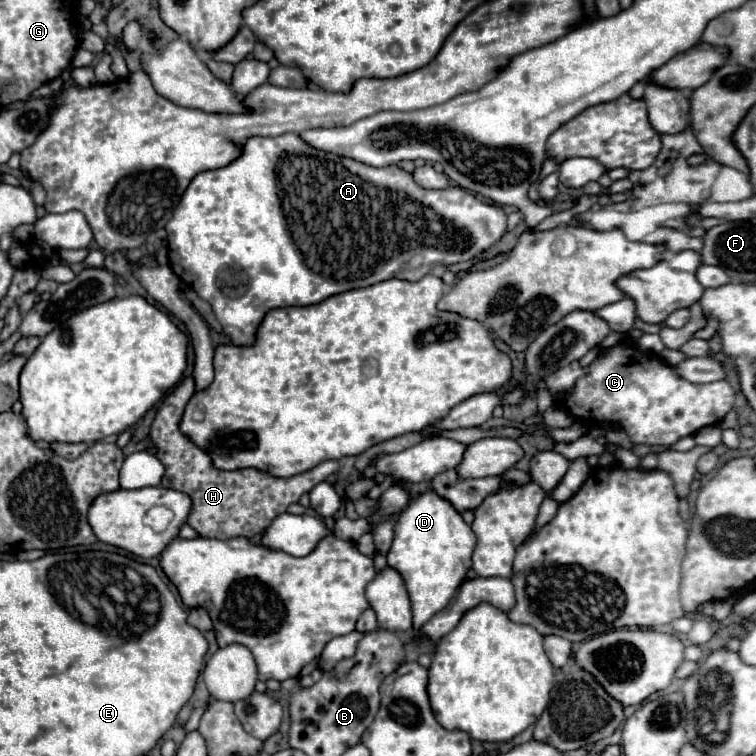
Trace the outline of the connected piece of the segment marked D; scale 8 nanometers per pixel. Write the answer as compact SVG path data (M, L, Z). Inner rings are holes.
M425 492L415 498L397 518L395 540L387 554L387 562L397 570L407 586L413 612L413 630L421 626L439 610L443 610L471 568L471 554L475 550L475 534L465 524L461 514L435 492Z

